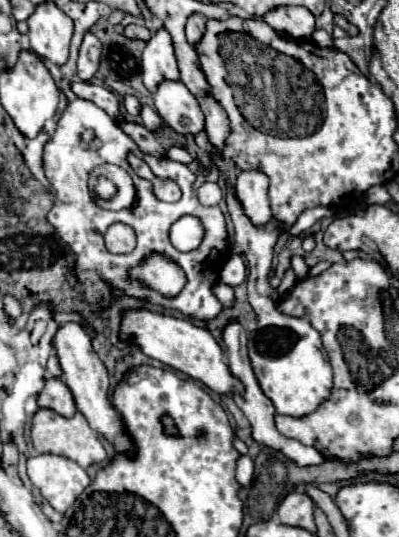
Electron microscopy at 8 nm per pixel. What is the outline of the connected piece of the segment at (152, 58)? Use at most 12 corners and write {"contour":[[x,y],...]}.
{"contour":[[165,27],[153,33],[141,59],[149,91],[179,79],[173,39]]}

